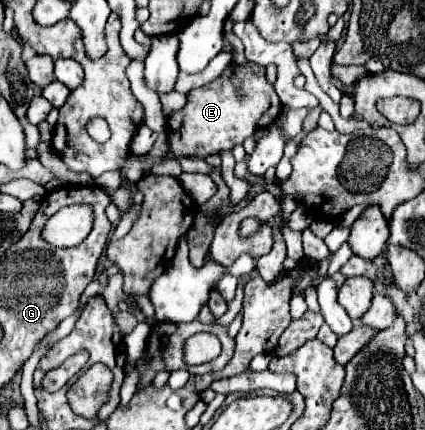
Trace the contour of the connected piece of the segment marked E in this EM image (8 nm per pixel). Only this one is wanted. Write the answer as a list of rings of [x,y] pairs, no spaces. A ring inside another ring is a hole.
[[[251,61],[247,65],[229,63],[213,83],[189,91],[187,99],[187,105],[167,119],[169,147],[177,157],[205,159],[207,155],[233,149],[253,135],[255,129],[269,127],[281,113],[281,101],[265,77],[265,67]],[[237,89],[245,93],[243,99],[237,97]]]

